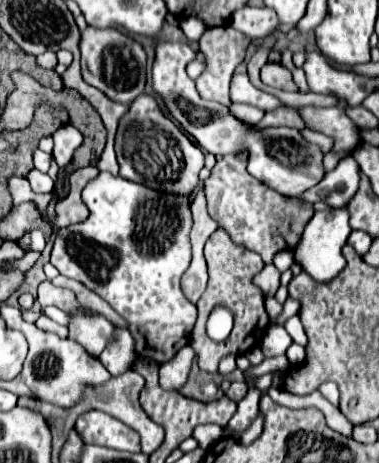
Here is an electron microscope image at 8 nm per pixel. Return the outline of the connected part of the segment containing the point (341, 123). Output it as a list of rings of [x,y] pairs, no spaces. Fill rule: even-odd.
[[[337,100],[335,106],[317,108],[317,106],[299,106],[295,108],[303,118],[309,130],[333,136],[331,152],[355,150],[361,142],[359,126],[345,114],[345,100]]]

